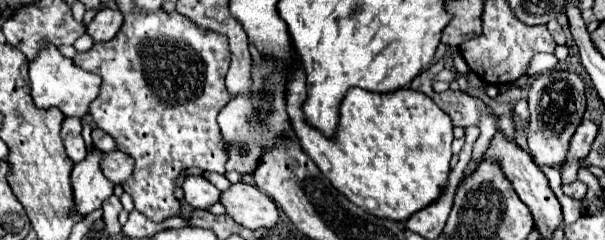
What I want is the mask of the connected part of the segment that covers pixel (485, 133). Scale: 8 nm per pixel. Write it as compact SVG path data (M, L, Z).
M484 114L484 116L480 118L480 126L478 126L478 128L480 128L480 136L478 136L476 144L474 144L474 154L472 154L472 160L470 160L470 164L468 164L468 172L474 172L474 168L478 166L478 162L480 162L480 158L482 158L484 150L488 148L490 140L492 140L492 136L494 136L494 132L496 132L494 120L492 120L488 114Z

